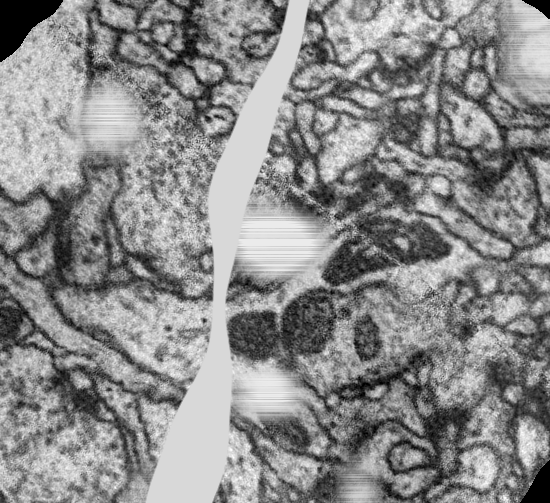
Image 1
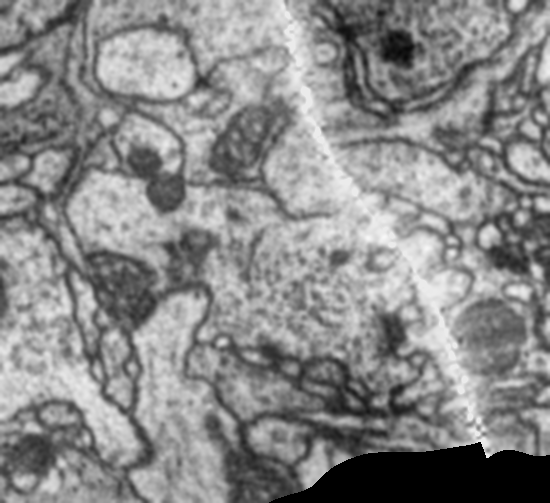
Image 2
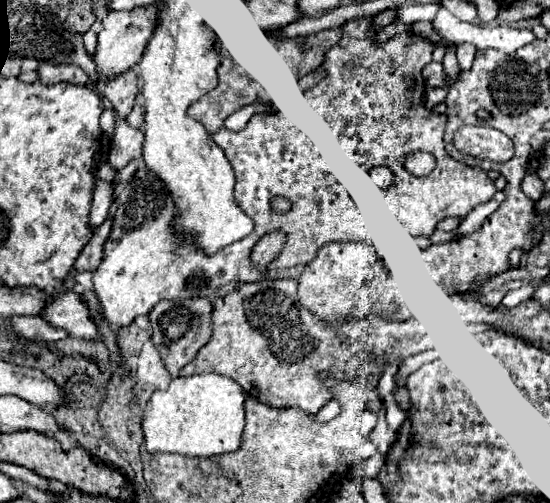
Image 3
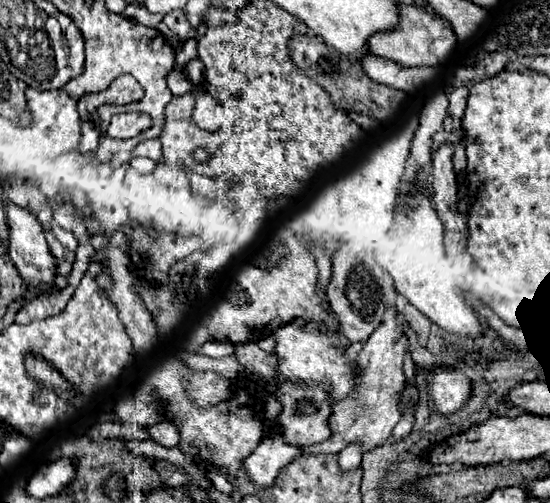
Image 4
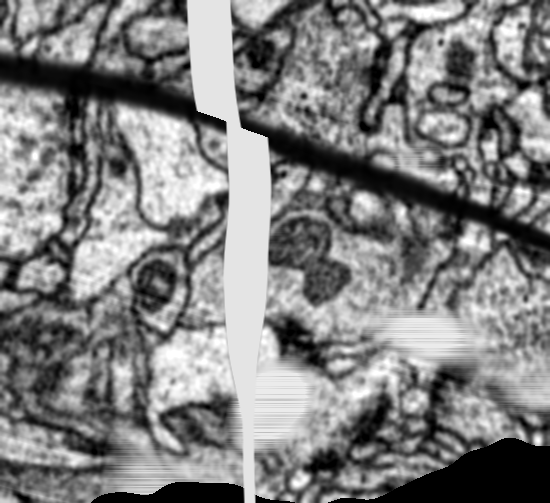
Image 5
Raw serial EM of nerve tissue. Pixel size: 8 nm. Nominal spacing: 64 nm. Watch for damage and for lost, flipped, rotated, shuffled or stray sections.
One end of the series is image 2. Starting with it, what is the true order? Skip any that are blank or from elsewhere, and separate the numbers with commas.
2, 3, 5, 4, 1

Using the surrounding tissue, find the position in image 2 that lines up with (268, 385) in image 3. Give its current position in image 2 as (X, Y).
(227, 85)

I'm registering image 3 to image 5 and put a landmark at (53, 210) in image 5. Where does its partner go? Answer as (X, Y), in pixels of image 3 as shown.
(69, 246)

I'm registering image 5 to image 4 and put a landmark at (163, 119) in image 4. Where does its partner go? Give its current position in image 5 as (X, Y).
(416, 122)

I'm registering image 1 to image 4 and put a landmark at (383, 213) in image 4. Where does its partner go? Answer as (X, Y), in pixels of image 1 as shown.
(172, 369)

